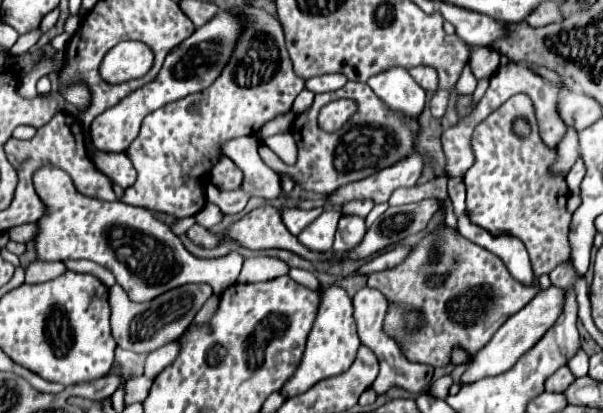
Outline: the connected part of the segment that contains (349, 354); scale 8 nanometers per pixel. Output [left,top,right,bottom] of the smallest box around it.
[281,285,361,397]

